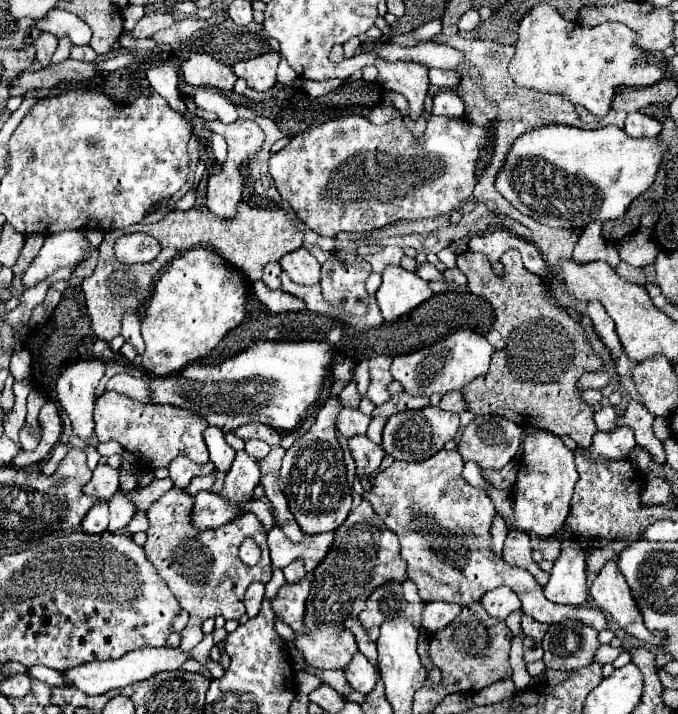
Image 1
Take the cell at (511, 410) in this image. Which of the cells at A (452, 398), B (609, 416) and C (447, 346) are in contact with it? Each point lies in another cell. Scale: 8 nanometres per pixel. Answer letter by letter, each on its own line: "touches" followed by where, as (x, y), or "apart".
A: touches (464, 400)
B: touches (594, 422)
C: touches (489, 362)

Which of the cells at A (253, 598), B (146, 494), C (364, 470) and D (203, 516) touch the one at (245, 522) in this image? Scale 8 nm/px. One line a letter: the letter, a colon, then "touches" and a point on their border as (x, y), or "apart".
A: touches (245, 592)
B: touches (159, 498)
C: apart
D: touches (206, 529)

